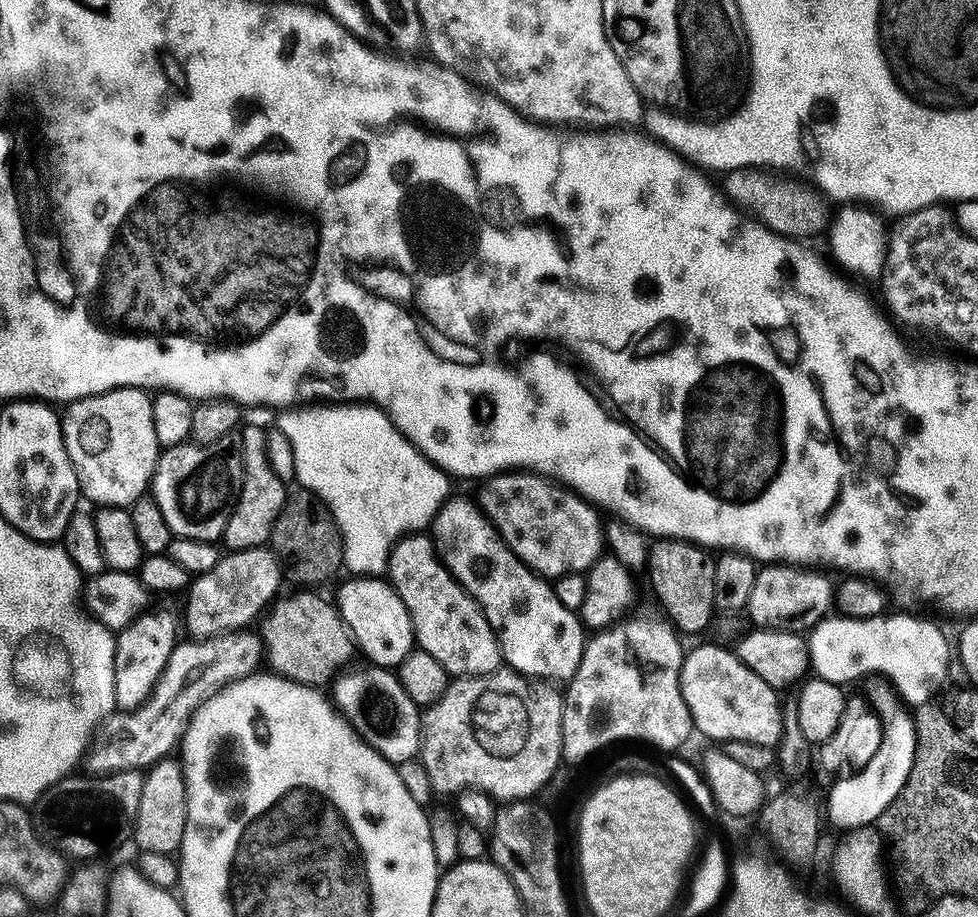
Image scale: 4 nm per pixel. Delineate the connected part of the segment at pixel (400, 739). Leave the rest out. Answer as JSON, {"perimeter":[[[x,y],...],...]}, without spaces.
{"perimeter":[[[353,667],[336,677],[334,703],[361,740],[392,764],[403,766],[420,756],[423,744],[422,710],[406,693],[397,673],[391,669],[367,667]]]}

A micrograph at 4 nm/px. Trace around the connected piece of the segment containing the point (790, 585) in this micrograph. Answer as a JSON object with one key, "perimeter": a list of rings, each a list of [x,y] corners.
{"perimeter":[[[768,566],[758,575],[754,594],[750,596],[750,602],[746,609],[746,616],[753,620],[757,629],[774,628],[781,632],[803,633],[812,630],[823,620],[833,615],[838,604],[838,588],[832,585],[831,575],[820,570],[805,570],[800,566]]]}

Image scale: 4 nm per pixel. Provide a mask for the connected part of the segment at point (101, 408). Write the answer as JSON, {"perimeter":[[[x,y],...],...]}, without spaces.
{"perimeter":[[[119,388],[101,396],[75,400],[67,405],[62,416],[64,441],[70,454],[70,462],[74,462],[74,470],[78,474],[83,499],[89,505],[132,510],[141,499],[149,495],[152,479],[156,477],[156,468],[162,455],[158,430],[154,428],[152,402],[153,397],[145,389]]]}

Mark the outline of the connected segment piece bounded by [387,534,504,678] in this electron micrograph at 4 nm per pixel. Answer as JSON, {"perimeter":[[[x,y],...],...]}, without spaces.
{"perimeter":[[[413,534],[404,537],[392,551],[387,575],[406,610],[412,615],[419,651],[438,658],[449,677],[490,676],[501,671],[504,652],[500,648],[496,631],[490,626],[480,603],[445,566],[438,545],[431,535]]]}

